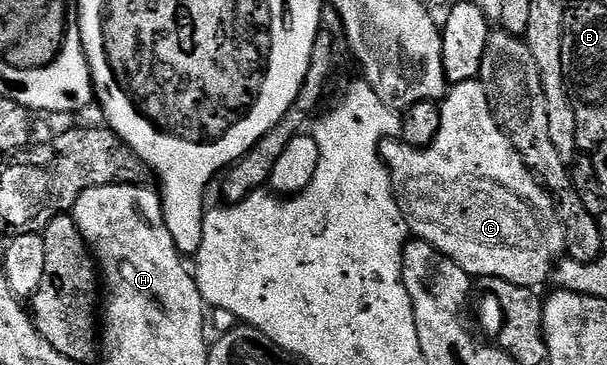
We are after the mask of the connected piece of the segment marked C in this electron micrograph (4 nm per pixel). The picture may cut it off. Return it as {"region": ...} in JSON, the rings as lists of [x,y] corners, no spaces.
{"region":[[[472,79],[462,83],[452,84],[448,88],[444,99],[440,100],[441,120],[439,121],[439,133],[435,141],[426,147],[412,147],[404,141],[386,139],[381,145],[381,159],[385,166],[389,168],[393,177],[393,192],[397,198],[399,209],[407,221],[410,232],[420,242],[430,243],[436,251],[441,251],[451,261],[455,261],[465,270],[470,277],[499,277],[503,281],[511,281],[515,285],[524,287],[540,288],[540,283],[550,282],[555,268],[566,254],[565,250],[565,226],[559,221],[557,216],[557,205],[553,202],[552,195],[542,187],[537,176],[529,170],[529,166],[523,161],[523,157],[513,148],[513,143],[509,136],[505,134],[497,125],[497,119],[493,116],[493,106],[489,103],[489,95],[485,91],[485,84]]]}

